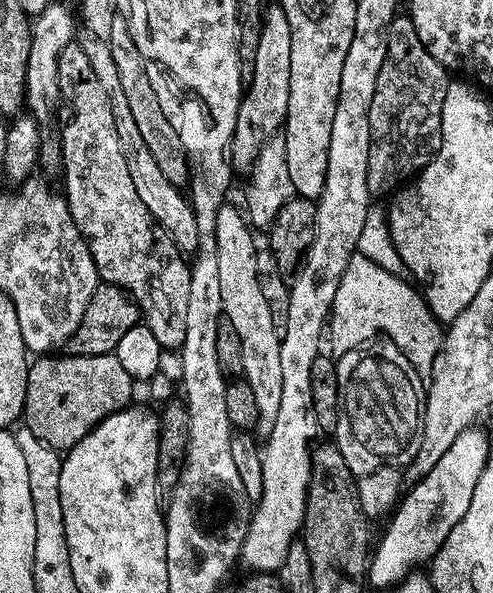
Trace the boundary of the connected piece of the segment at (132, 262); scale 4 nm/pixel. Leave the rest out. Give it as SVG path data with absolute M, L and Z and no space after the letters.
M79 42L68 44L66 50L58 54L58 86L61 97L65 101L68 99L72 107L72 117L64 128L62 139L62 192L67 199L72 220L88 244L101 281L120 288L135 301L140 307L143 323L158 339L161 349L178 350L186 338L186 302L190 302L192 277L190 264L176 243L168 237L167 230L154 219L150 210L146 210L142 198L138 198L138 193L134 191L134 182L130 182L130 170L126 170L126 158L122 158L122 146L118 143L118 126L114 122L110 98L106 98L106 90L102 90L102 82L98 82L98 74L94 74L94 69L86 59L86 50L82 50Z

